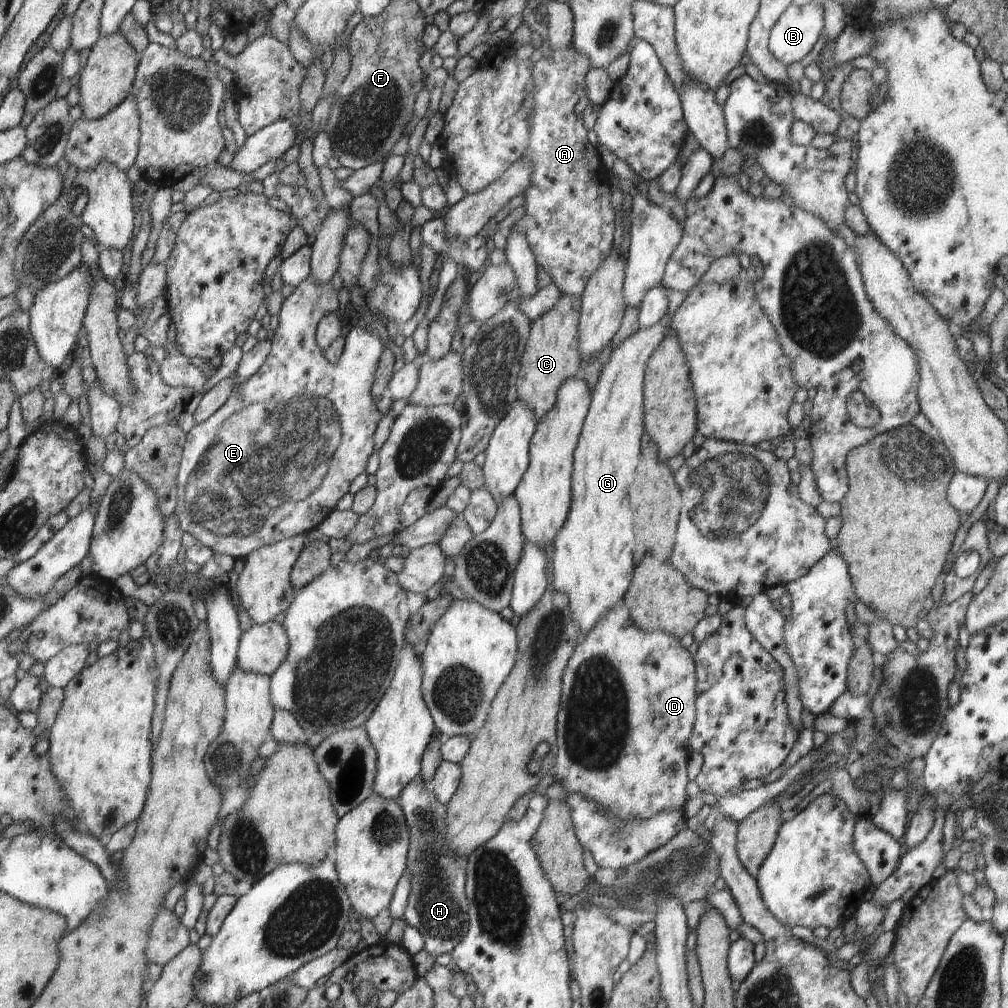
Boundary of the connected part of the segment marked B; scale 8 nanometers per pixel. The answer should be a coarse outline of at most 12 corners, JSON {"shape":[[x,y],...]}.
{"shape":[[794,4],[772,27],[768,49],[785,67],[824,30],[823,4]]}

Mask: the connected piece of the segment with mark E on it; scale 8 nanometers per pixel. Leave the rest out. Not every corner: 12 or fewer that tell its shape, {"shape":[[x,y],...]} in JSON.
{"shape":[[280,306],[270,354],[185,434],[176,518],[245,559],[306,535],[366,470],[385,346]]}

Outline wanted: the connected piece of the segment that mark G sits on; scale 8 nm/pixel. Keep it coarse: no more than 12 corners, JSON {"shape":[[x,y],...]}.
{"shape":[[668,314],[611,354],[572,456],[553,585],[582,636],[632,582],[628,487]]}

